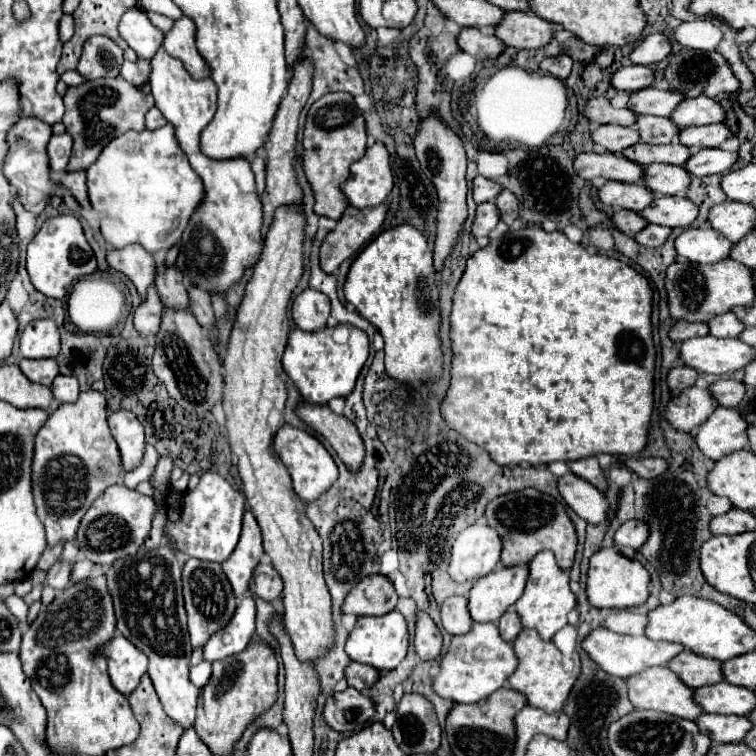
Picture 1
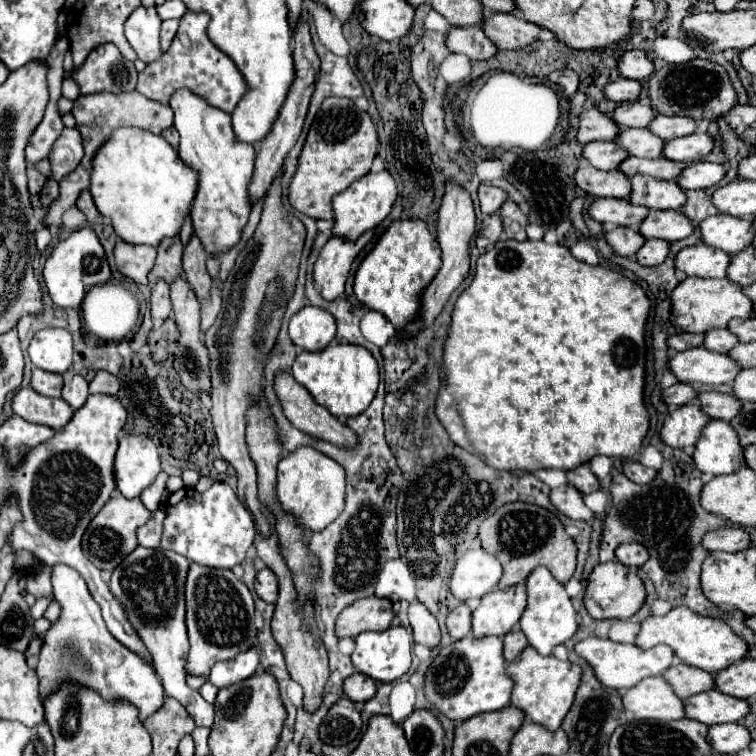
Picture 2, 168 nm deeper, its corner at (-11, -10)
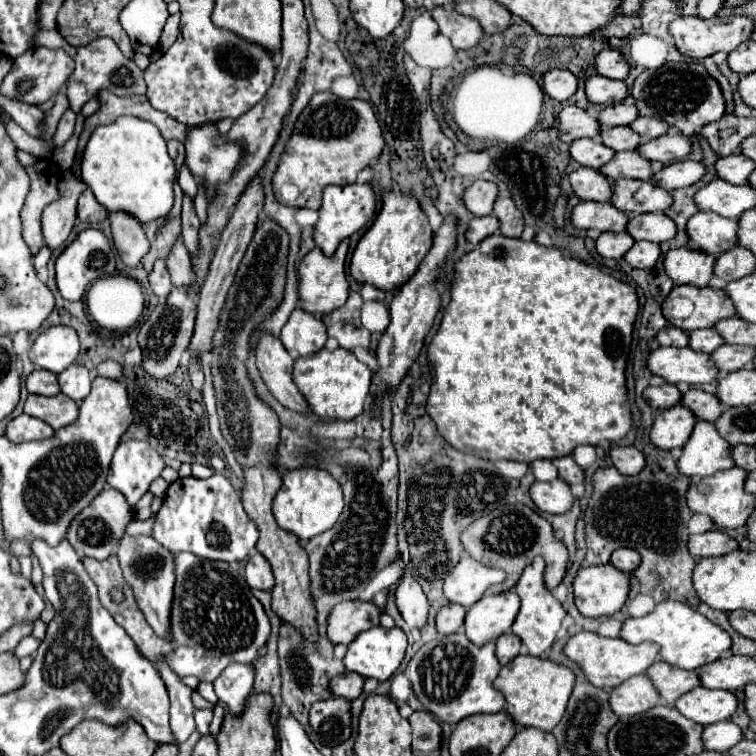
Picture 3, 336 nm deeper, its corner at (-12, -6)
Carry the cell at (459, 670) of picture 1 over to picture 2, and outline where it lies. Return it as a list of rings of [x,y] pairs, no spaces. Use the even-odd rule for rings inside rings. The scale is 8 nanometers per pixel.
[[[469,634],[439,650],[425,678],[425,696],[447,718],[461,722],[481,712],[505,708],[513,686],[513,678],[507,674],[507,662],[503,660],[503,640],[499,636],[475,638]]]

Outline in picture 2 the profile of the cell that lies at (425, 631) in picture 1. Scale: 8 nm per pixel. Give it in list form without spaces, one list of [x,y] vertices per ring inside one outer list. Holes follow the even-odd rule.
[[[413,600],[409,604],[409,622],[411,622],[413,638],[417,644],[423,644],[431,650],[439,646],[441,630],[439,630],[437,618],[419,600]]]

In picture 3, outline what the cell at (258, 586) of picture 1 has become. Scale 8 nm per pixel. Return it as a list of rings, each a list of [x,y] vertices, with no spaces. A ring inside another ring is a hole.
[[[254,554],[248,558],[246,582],[250,588],[258,588],[258,590],[270,590],[274,586],[274,576],[272,576],[270,564],[262,554]]]

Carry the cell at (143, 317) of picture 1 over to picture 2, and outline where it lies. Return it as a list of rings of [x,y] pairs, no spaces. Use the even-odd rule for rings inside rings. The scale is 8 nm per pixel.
[[[159,282],[155,288],[153,288],[153,294],[151,294],[151,316],[153,320],[159,324],[159,322],[165,322],[171,314],[171,300],[169,300],[169,286]]]

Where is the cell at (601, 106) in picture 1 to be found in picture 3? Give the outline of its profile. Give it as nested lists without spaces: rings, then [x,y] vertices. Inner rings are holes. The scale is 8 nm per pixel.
[[[570,104],[564,106],[558,114],[558,138],[566,144],[578,140],[578,138],[598,138],[600,124],[596,124],[596,118],[588,116],[586,110]]]

